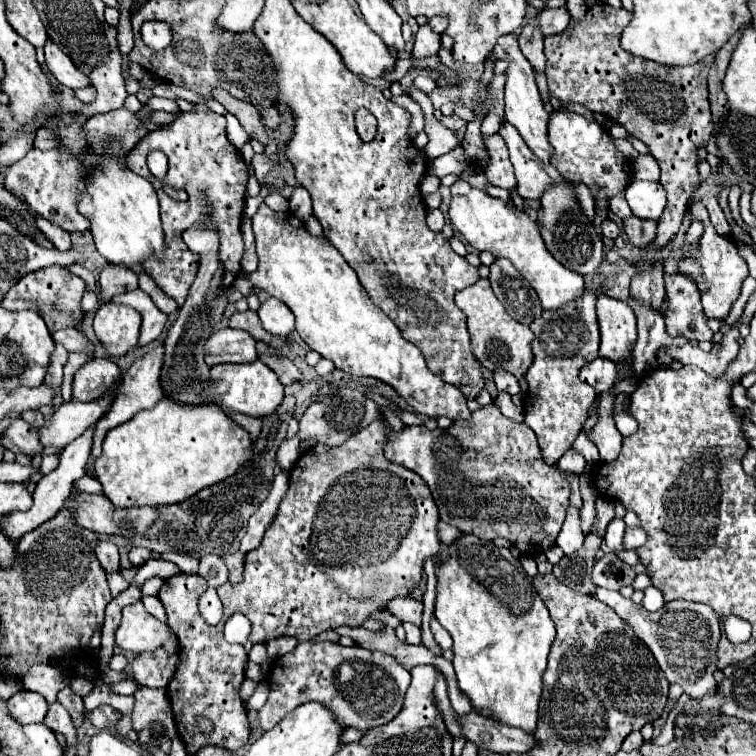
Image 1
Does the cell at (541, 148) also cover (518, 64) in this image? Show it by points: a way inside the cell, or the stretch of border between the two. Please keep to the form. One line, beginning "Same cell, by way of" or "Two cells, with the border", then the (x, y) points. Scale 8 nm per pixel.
Same cell, by way of (528, 135)

